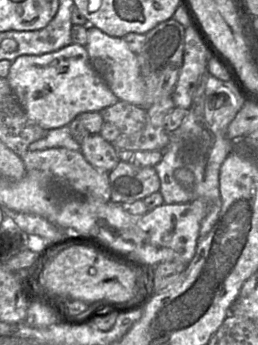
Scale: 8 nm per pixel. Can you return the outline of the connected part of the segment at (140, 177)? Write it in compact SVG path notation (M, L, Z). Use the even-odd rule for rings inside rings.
M119 161L109 172L110 201L123 204L143 200L160 190L160 179L154 167L137 167Z

